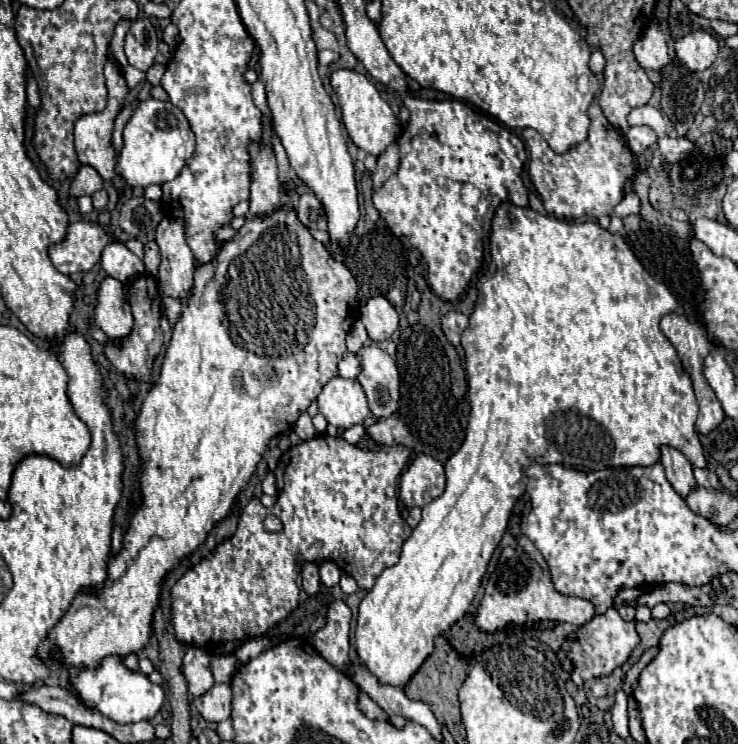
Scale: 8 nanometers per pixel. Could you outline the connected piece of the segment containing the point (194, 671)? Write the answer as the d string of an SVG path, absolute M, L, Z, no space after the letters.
M189 647L183 657L183 673L191 697L201 697L213 687L213 677L209 671L209 653L199 647Z

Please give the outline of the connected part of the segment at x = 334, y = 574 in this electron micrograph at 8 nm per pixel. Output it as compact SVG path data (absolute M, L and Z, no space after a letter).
M325 561L319 565L319 573L321 573L321 583L325 587L333 587L333 585L339 585L339 577L341 577L341 571L335 563L331 561Z

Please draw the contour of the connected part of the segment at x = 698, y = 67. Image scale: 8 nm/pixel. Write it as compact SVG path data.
M693 31L675 43L677 59L691 71L705 71L719 53L717 39L707 31Z

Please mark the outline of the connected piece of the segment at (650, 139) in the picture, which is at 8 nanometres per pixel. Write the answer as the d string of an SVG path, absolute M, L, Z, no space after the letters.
M643 125L643 127L631 127L631 129L627 131L625 139L627 139L631 151L641 155L641 153L645 153L651 145L655 145L657 133L655 133L651 127L645 127L645 125Z

